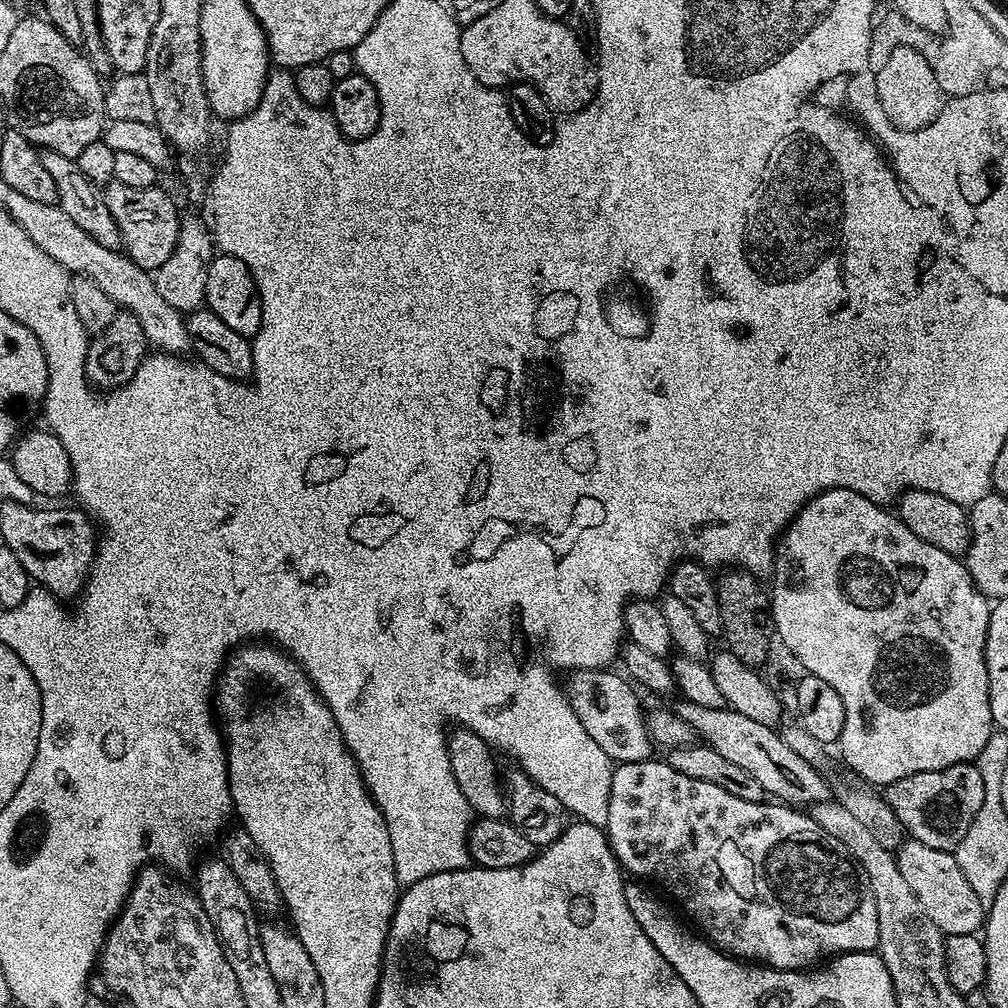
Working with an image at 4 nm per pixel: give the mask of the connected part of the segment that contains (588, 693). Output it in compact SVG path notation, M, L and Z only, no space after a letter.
M603 668L569 671L566 683L568 705L574 714L578 714L578 722L586 726L586 734L590 734L614 762L629 764L653 759L654 745L648 736L645 709L640 709L640 700L636 697L637 689L619 671L612 671Z

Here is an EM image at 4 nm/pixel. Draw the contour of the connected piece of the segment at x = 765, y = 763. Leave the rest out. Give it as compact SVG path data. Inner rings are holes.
M683 698L677 701L674 710L678 718L690 722L703 743L718 750L718 754L722 754L726 762L734 762L734 766L742 766L742 770L747 770L769 797L785 806L811 806L829 799L830 784L827 784L826 776L806 762L801 755L790 750L776 728L762 726L762 722L754 722L754 718L746 718L746 714L738 714L727 706L698 706L698 702Z

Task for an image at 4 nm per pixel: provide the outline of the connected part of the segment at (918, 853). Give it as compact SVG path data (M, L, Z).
M911 838L905 839L894 852L898 862L898 870L902 870L902 878L914 890L922 910L930 917L930 922L938 926L945 937L976 934L984 927L986 906L978 902L978 894L970 882L966 882L966 874L962 874L962 866L958 866L955 855L942 850L934 850L934 846L926 846Z

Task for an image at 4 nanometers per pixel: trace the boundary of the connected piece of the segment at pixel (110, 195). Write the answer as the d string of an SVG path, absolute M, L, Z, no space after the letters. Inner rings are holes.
M117 180L103 185L104 201L110 206L110 215L118 222L120 242L123 251L138 266L155 273L158 266L174 254L174 246L180 233L181 213L176 213L176 204L157 186L146 190L137 190L134 186L125 186Z

